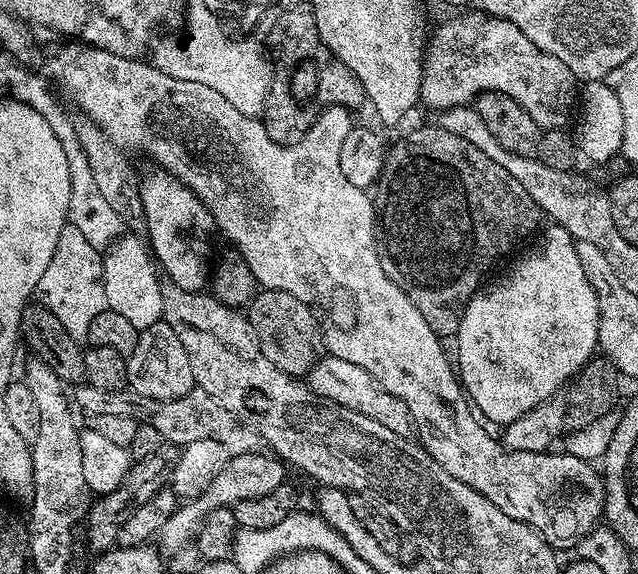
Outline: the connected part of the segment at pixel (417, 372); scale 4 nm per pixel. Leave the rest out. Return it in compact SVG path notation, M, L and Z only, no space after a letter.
M73 45L75 46L59 46L52 54L49 54L45 67L47 66L48 72L51 73L51 76L49 75L50 81L52 83L55 81L75 101L75 106L79 109L78 113L97 123L107 133L109 140L113 140L113 144L117 144L132 155L148 154L155 161L152 163L158 169L168 170L174 178L181 180L181 184L185 184L185 188L192 190L203 201L205 208L209 208L209 212L215 221L216 231L222 237L224 234L235 245L232 246L234 253L242 256L245 264L249 264L249 270L253 272L256 283L262 289L289 292L289 296L297 296L297 300L301 300L306 306L310 306L314 310L315 317L321 327L321 342L322 345L327 345L326 353L330 357L349 360L352 364L365 368L365 372L369 372L369 376L373 376L373 380L377 380L377 384L381 384L381 388L385 388L385 392L393 392L393 396L397 396L397 400L403 400L405 408L409 408L411 413L414 433L416 435L419 433L418 445L427 450L429 456L433 456L433 460L437 460L437 464L441 464L441 468L445 468L445 472L449 472L449 476L457 476L457 480L461 480L461 484L469 484L469 488L481 492L481 496L485 496L485 500L497 504L497 508L501 508L501 512L505 512L505 516L513 516L513 520L521 520L521 524L529 524L549 545L556 548L562 548L562 546L569 544L571 546L576 539L583 539L600 525L601 519L604 517L603 479L600 471L592 463L577 460L577 456L569 456L562 452L517 452L516 450L506 449L502 441L496 435L494 438L486 430L488 427L477 417L476 411L473 409L456 371L453 369L452 359L450 362L447 359L446 352L443 351L444 343L439 335L433 332L433 328L429 328L429 324L425 324L425 316L421 316L421 312L417 312L417 304L413 304L413 300L409 300L409 296L405 296L405 292L401 292L401 288L397 288L397 284L393 284L393 280L389 280L389 276L385 276L385 268L381 268L381 260L379 259L375 203L372 195L367 190L357 188L357 184L349 184L349 180L345 180L345 175L341 172L341 144L345 144L345 136L349 136L349 132L353 128L352 111L346 110L343 106L328 106L322 111L324 114L320 113L314 119L306 134L298 141L293 141L288 145L269 142L263 123L258 117L242 114L233 104L229 104L229 100L225 100L225 96L221 96L219 92L216 92L213 88L208 88L205 84L193 84L193 80L177 80L177 76L169 76L165 72L161 72L158 65L151 63L150 66L147 60L122 58L113 52L98 50L96 46Z

